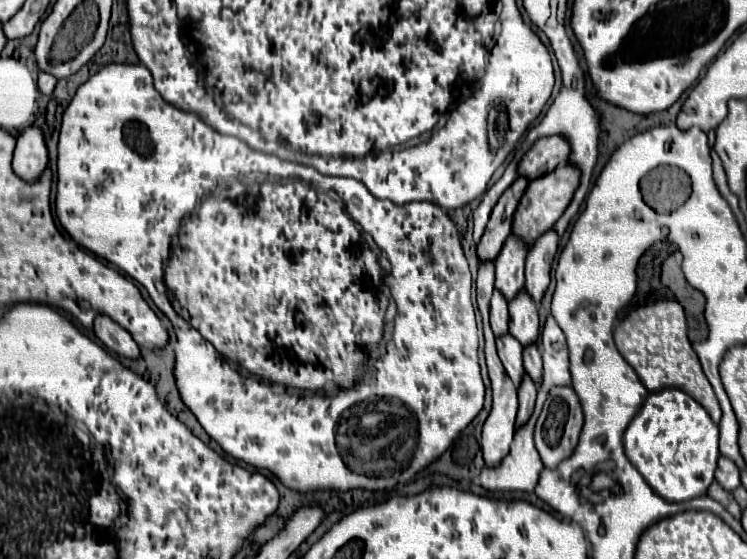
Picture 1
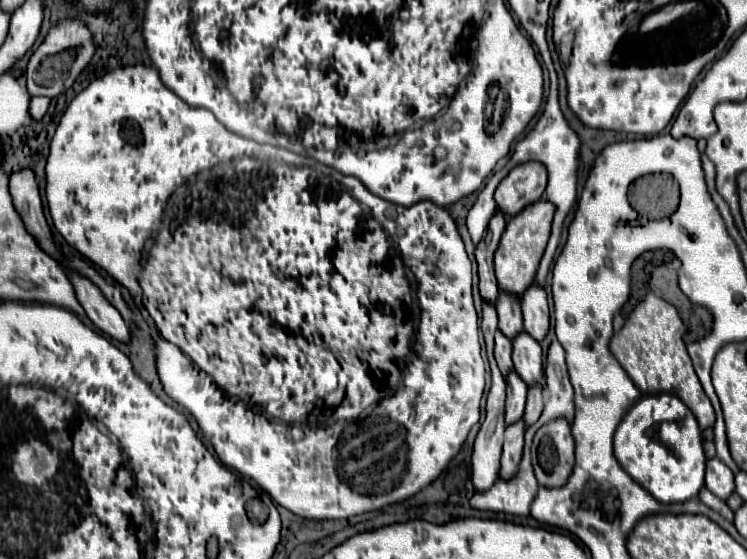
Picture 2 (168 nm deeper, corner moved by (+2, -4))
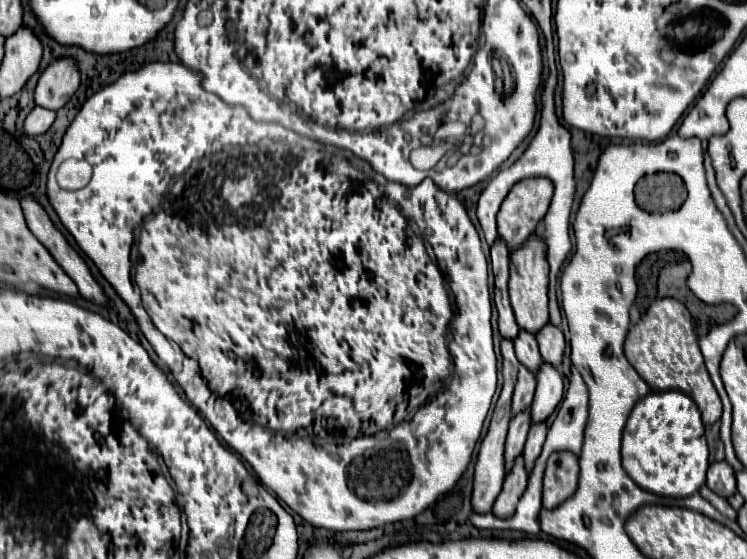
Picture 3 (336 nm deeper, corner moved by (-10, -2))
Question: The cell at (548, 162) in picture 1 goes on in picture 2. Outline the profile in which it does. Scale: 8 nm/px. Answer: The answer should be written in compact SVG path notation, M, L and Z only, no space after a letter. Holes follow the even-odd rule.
M524 163L514 167L496 187L496 211L506 219L516 217L524 207L542 199L546 191L546 169L542 163Z

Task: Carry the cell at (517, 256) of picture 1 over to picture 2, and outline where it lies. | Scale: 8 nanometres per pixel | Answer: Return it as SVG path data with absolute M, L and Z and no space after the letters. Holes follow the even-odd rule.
M500 291L500 299L496 303L498 319L500 325L498 329L512 341L516 335L520 335L522 329L522 311L520 311L520 301L516 297L510 297L508 293Z

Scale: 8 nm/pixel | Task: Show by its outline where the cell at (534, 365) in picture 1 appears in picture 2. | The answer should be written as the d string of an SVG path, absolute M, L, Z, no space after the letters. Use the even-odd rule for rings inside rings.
M540 385L530 387L528 389L528 399L526 399L526 411L524 411L524 417L522 417L526 429L532 427L538 421L542 409L544 409L544 403L542 403L542 387Z

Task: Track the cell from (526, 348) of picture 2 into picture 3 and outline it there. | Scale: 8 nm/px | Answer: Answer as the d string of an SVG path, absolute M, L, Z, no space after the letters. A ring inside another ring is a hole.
M542 361L540 371L536 373L536 393L532 401L532 423L546 421L556 405L562 401L564 395L564 381L556 367Z

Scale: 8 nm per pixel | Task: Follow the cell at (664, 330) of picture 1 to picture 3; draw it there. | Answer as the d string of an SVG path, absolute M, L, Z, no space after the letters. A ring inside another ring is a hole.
M664 297L654 299L642 319L630 327L626 343L624 343L626 359L634 365L638 375L648 383L652 391L668 391L676 389L692 397L702 413L704 425L712 425L722 415L720 397L710 381L710 375L704 367L704 359L698 347L698 339L694 335L692 315L690 311L676 299Z

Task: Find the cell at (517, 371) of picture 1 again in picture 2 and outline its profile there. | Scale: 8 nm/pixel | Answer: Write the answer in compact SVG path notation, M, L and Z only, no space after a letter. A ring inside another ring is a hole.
M512 371L508 377L508 399L506 399L506 427L520 421L524 415L524 403L526 403L526 387L520 375Z

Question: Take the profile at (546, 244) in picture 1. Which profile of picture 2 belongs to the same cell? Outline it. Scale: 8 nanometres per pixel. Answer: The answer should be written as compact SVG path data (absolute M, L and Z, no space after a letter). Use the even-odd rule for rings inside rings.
M536 283L524 293L522 299L522 313L524 313L524 331L532 335L538 343L548 335L548 301L546 301L546 291L538 287Z

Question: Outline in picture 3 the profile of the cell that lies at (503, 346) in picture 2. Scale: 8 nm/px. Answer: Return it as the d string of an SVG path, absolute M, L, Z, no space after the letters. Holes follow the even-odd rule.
M520 363L518 381L516 381L514 399L512 399L512 415L516 415L520 409L526 409L526 407L532 403L534 389L536 389L536 377L532 375L532 371L528 371L528 369Z

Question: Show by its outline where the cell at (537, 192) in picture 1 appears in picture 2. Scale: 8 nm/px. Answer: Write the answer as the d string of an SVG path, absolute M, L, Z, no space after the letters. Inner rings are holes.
M542 199L538 203L528 205L520 215L508 219L506 231L502 233L500 245L498 245L496 255L494 255L496 279L498 279L498 287L502 291L508 291L510 295L516 295L520 299L524 295L524 291L534 283L538 263L542 259L542 253L544 253L548 237L550 237L552 215L554 215L552 203Z

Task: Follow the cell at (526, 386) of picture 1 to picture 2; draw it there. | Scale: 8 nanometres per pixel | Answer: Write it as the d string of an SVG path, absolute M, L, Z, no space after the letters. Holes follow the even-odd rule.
M518 421L518 423L510 425L504 435L500 479L512 479L516 475L518 463L522 459L522 447L524 447L524 423Z

